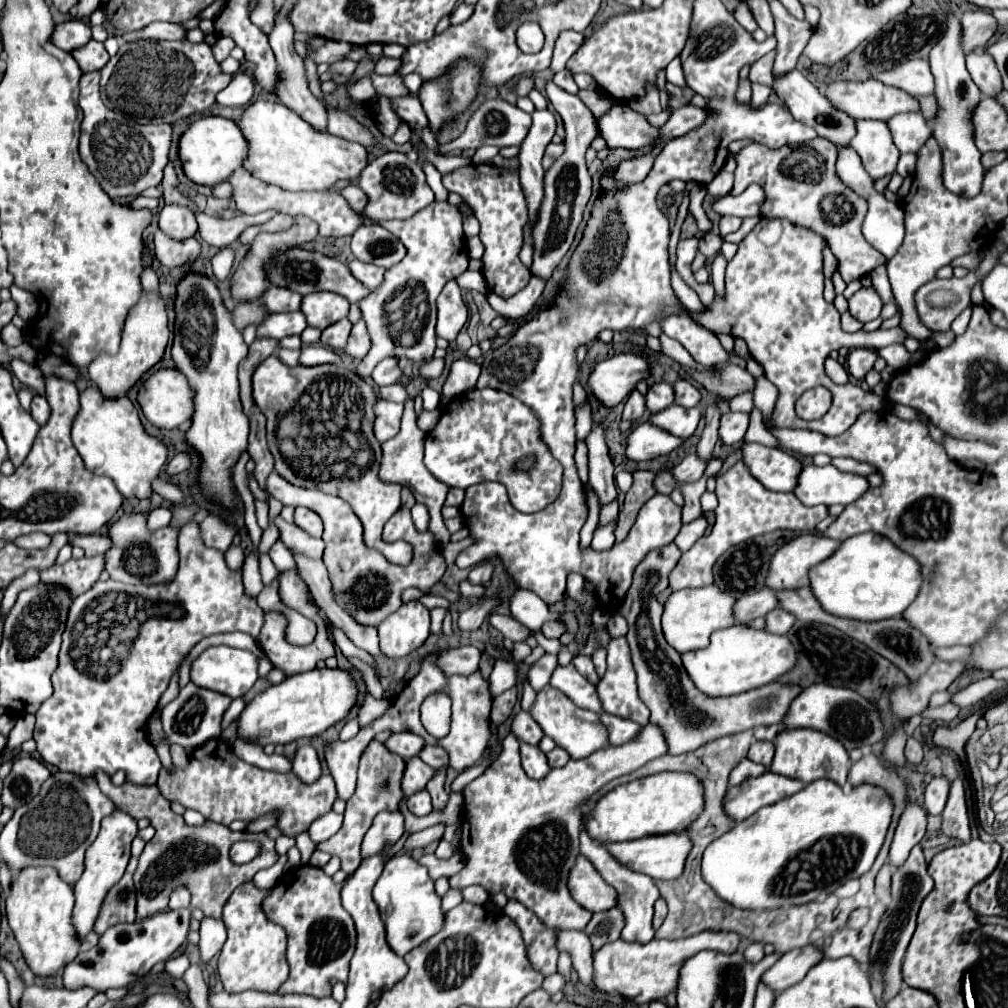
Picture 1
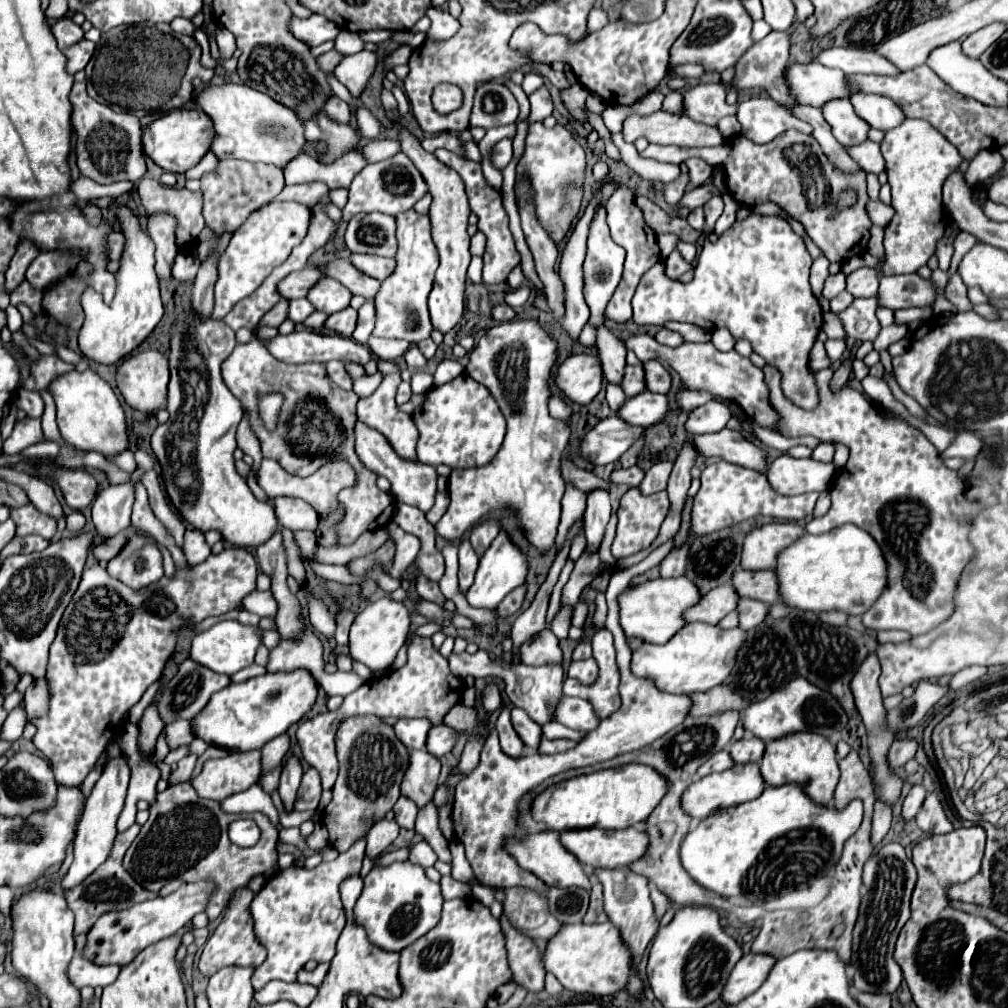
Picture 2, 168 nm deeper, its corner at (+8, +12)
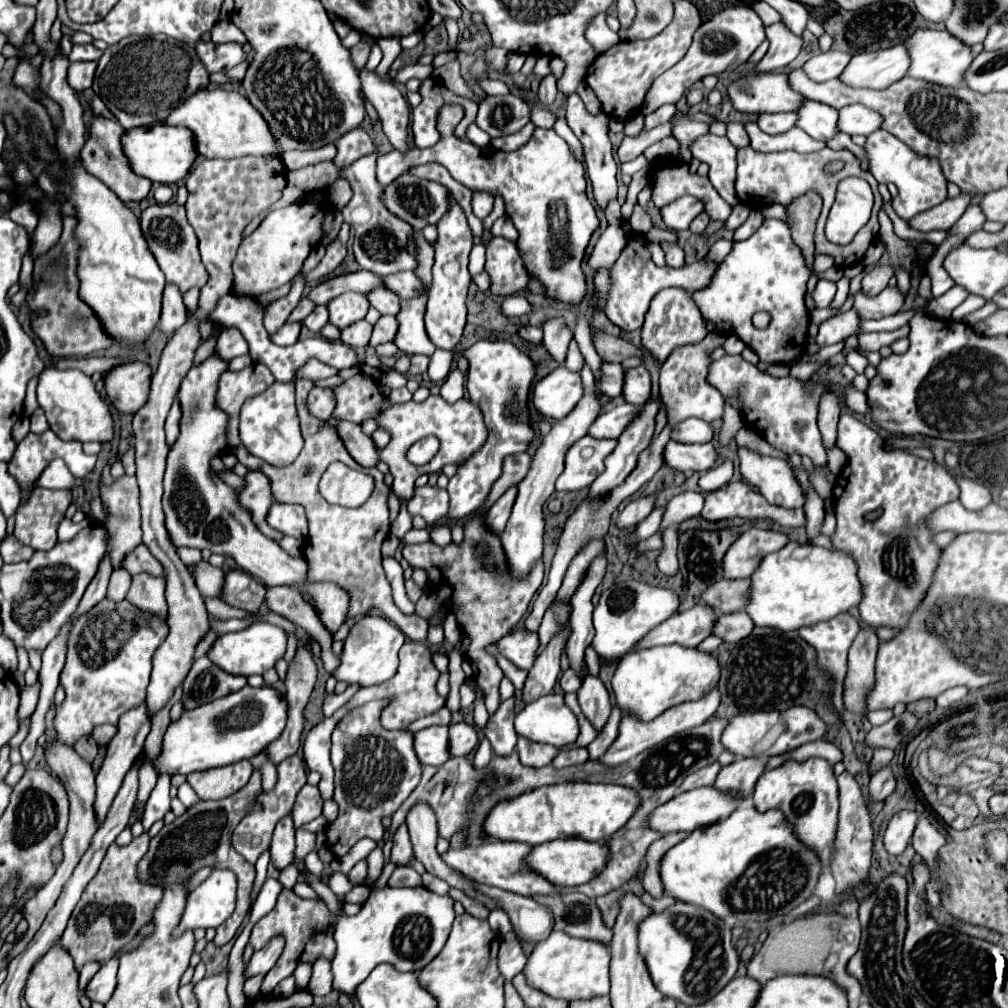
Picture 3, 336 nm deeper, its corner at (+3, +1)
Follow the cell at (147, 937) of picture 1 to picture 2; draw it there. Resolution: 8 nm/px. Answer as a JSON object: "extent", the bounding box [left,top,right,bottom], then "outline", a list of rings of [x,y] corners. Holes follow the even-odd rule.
{"extent":[82,881,214,967],"outline":[[[198,881],[192,885],[184,883],[178,891],[170,893],[166,897],[142,901],[142,903],[126,909],[126,911],[104,913],[102,917],[98,917],[98,921],[90,929],[86,947],[82,949],[82,957],[86,957],[88,961],[94,961],[96,965],[120,965],[120,967],[128,965],[130,961],[134,961],[134,957],[142,949],[174,935],[196,913],[204,911],[208,895],[212,893],[212,889],[214,889],[214,885],[210,885],[206,881]]]}

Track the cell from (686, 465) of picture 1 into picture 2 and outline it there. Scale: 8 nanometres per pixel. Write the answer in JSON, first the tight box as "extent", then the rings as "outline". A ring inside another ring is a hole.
{"extent":[640,461,674,495],"outline":[[[660,461],[660,463],[652,465],[646,471],[644,481],[640,483],[642,493],[644,495],[650,495],[650,493],[664,491],[666,489],[666,483],[668,483],[668,477],[670,477],[670,471],[672,471],[672,465],[674,465],[674,461]]]}

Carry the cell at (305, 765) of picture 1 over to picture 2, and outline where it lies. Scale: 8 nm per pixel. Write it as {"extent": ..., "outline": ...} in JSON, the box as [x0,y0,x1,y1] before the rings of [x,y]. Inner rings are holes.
{"extent":[280,755,302,811],"outline":[[[288,755],[288,759],[284,761],[284,771],[282,771],[282,777],[280,777],[280,797],[286,805],[286,809],[290,811],[292,809],[292,803],[296,799],[296,791],[300,787],[300,781],[302,781],[302,763],[296,755]]]}

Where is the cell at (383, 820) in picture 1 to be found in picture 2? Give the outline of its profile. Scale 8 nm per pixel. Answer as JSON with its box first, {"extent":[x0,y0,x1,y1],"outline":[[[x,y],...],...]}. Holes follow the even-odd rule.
{"extent":[250,835,366,989],"outline":[[[366,835],[360,837],[346,853],[340,853],[336,861],[320,863],[314,869],[292,865],[272,875],[264,887],[254,895],[250,913],[254,917],[254,931],[258,941],[266,947],[266,961],[254,971],[252,985],[262,989],[268,981],[298,981],[298,971],[306,961],[314,959],[318,963],[330,961],[336,955],[336,941],[346,925],[338,885],[362,867],[362,857],[366,851]]]}

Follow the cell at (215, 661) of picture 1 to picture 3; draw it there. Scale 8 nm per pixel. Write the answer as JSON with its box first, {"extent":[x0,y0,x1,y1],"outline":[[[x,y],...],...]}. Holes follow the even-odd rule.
{"extent":[209,622,287,676],"outline":[[[255,622],[241,632],[223,634],[209,650],[209,660],[229,674],[251,676],[251,674],[263,674],[265,670],[275,668],[277,660],[285,654],[285,648],[287,648],[287,632],[283,628],[273,626],[269,622]]]}

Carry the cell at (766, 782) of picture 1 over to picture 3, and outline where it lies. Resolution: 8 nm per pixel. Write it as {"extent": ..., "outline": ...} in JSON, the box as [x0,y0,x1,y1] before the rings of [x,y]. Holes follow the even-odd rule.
{"extent":[647,786,743,834],"outline":[[[713,786],[707,788],[695,788],[689,792],[681,792],[677,796],[673,796],[669,802],[661,804],[659,808],[655,808],[655,812],[651,812],[651,816],[647,818],[647,826],[661,832],[661,834],[669,834],[669,832],[693,832],[699,826],[709,826],[715,824],[715,820],[725,820],[743,800],[735,794],[723,794],[717,792]]]}

